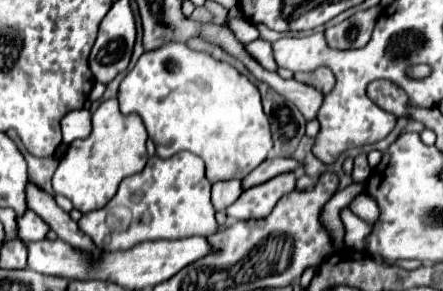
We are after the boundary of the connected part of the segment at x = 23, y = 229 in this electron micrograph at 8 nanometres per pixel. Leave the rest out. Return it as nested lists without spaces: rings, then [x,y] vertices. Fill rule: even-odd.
[[[29,209],[25,211],[25,215],[17,217],[17,237],[23,243],[41,241],[41,239],[45,239],[47,231],[49,231],[49,227],[43,223],[43,219],[33,215],[33,211],[29,211]]]

